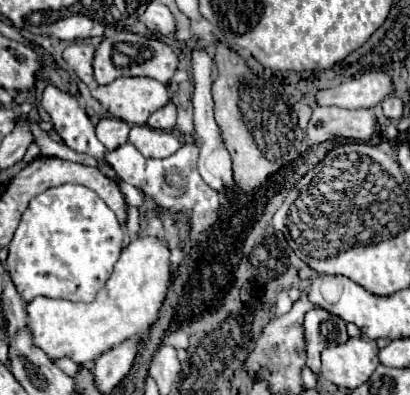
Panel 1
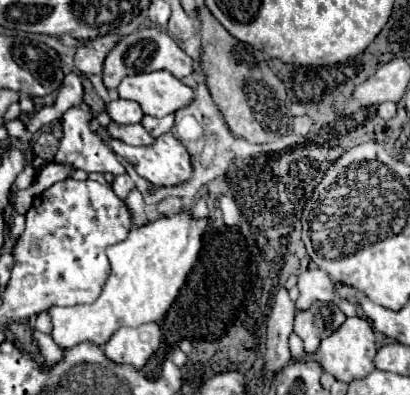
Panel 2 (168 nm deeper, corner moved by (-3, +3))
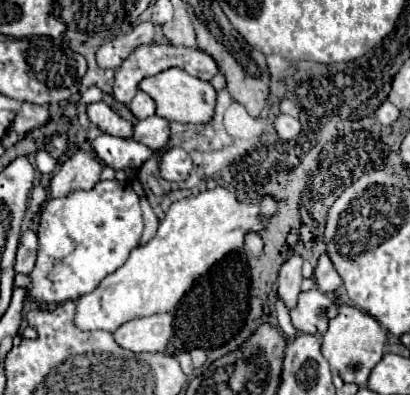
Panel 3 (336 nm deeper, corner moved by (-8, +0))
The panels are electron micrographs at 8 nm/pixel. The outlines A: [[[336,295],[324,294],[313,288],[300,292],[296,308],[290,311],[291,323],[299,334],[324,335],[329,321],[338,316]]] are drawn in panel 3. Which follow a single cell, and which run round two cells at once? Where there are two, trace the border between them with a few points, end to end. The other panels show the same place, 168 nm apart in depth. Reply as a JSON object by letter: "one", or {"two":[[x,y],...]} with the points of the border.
{"A":"one"}

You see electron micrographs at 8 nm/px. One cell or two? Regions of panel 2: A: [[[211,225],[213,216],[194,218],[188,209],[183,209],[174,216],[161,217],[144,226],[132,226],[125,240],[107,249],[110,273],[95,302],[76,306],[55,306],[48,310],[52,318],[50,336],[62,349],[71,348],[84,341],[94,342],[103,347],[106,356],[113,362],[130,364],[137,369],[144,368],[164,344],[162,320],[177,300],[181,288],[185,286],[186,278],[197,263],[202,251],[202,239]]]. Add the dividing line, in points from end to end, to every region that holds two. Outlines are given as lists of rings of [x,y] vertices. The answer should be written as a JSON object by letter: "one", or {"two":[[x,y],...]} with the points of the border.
{"A":{"two":[[160,324],[157,321],[148,321],[134,327],[122,326],[101,346]]}}

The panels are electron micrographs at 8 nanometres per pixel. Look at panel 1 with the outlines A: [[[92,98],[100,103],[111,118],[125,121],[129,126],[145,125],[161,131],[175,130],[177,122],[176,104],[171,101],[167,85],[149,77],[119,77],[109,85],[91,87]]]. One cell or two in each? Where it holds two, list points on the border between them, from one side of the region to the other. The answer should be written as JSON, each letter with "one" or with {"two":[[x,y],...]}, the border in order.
{"A":{"two":[[170,100],[160,106],[147,119],[147,123]]}}

